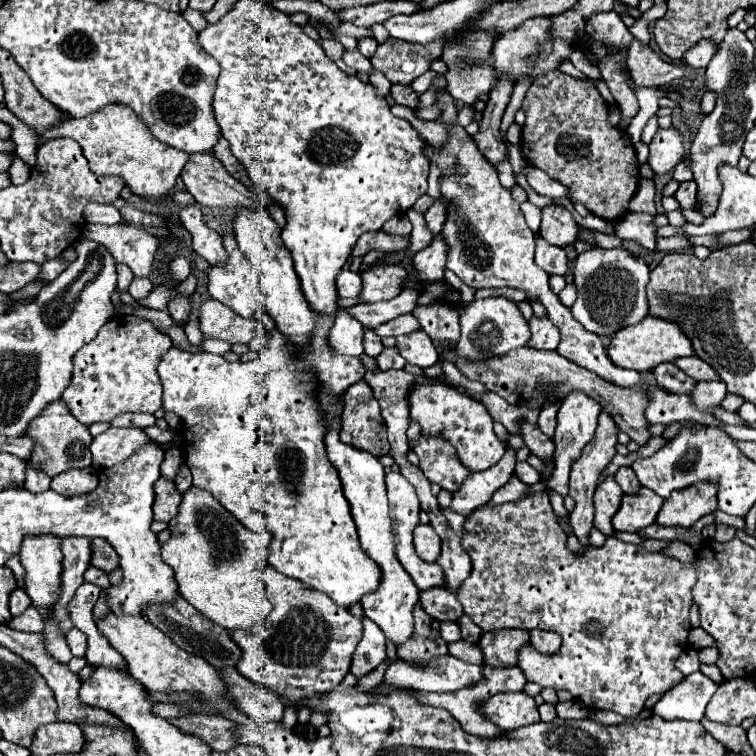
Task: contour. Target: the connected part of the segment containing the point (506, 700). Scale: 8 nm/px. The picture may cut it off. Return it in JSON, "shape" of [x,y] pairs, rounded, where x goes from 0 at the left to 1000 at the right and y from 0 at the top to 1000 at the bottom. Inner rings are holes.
{"shape":[[[693,915],[656,918],[638,934],[640,944],[667,966],[683,966],[714,952],[712,934],[704,921]]]}

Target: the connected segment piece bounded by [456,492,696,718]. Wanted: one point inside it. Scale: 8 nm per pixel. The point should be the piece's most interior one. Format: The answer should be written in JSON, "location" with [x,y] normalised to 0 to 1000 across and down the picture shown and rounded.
{"location":[823,810]}

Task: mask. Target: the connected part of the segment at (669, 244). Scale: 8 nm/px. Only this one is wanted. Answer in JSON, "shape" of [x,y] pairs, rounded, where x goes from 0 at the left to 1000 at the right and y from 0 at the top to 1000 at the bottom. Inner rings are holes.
{"shape":[[[870,315],[868,325],[876,333],[899,333],[899,331],[915,328],[915,323],[913,323],[910,315]]]}

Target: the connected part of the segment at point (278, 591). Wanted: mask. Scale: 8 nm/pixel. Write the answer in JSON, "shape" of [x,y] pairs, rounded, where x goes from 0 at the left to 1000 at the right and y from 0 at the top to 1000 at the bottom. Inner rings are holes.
{"shape":[[[354,749],[349,754],[349,772],[352,772],[354,794],[360,799],[360,810],[354,812],[349,825],[341,825],[336,831],[336,836],[323,836],[323,833],[304,836],[304,844],[320,860],[320,870],[312,878],[315,889],[344,907],[354,907],[354,913],[370,918],[381,929],[397,929],[402,923],[413,923],[423,915],[431,915],[431,913],[447,907],[463,886],[466,865],[471,860],[471,852],[479,844],[479,823],[474,817],[468,817],[460,807],[455,807],[452,802],[444,802],[439,796],[439,791],[397,772],[397,767],[378,765],[376,759],[360,754],[360,749]],[[336,844],[347,847],[347,857],[333,860]]]}

